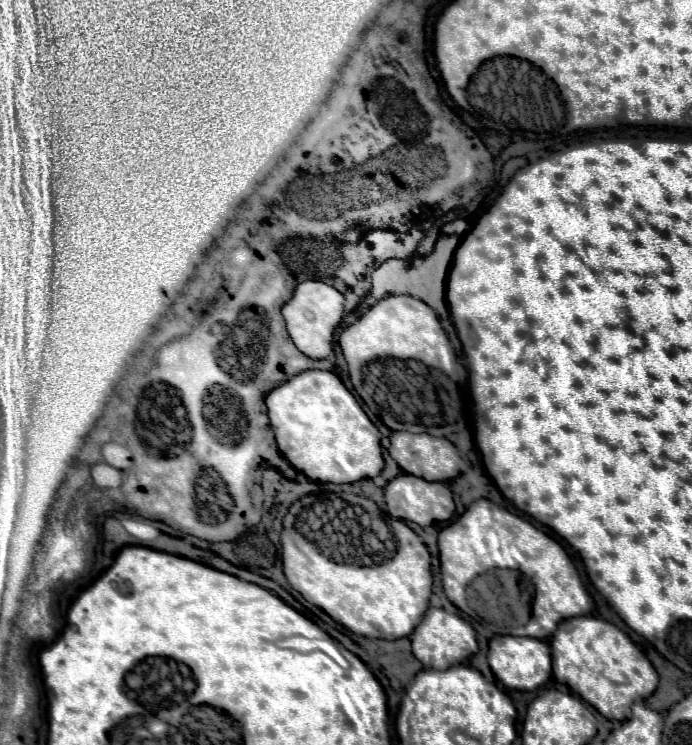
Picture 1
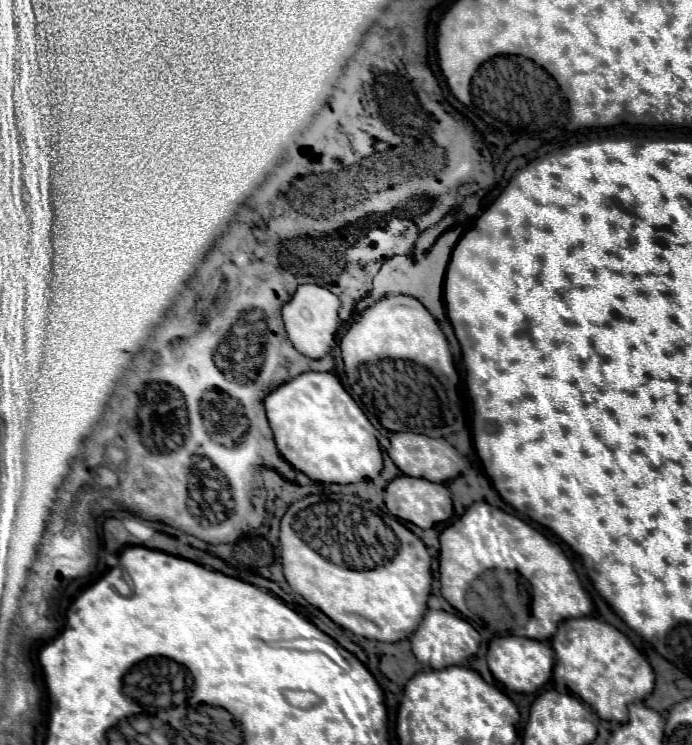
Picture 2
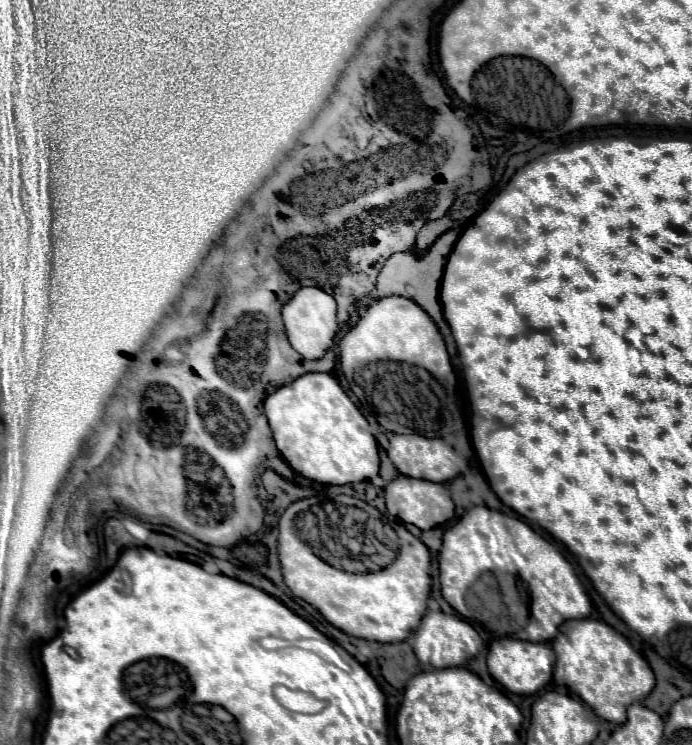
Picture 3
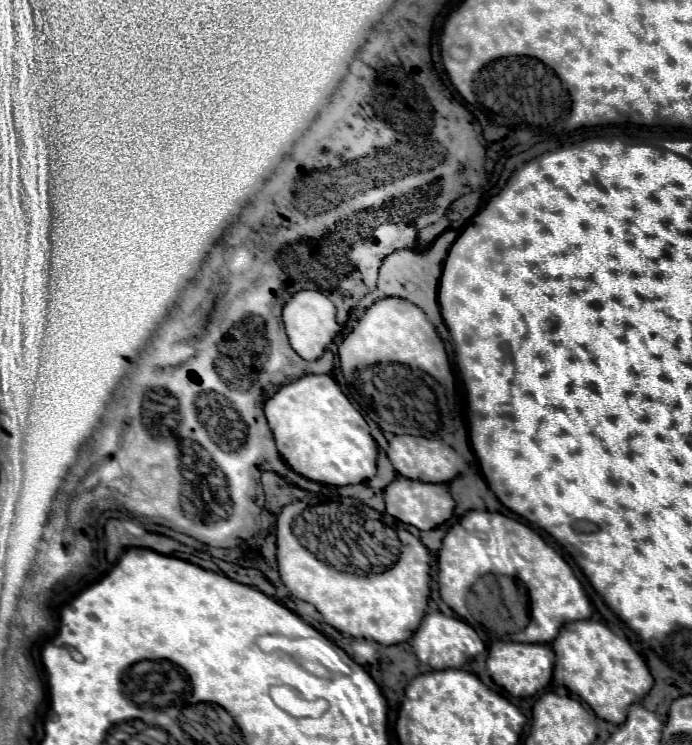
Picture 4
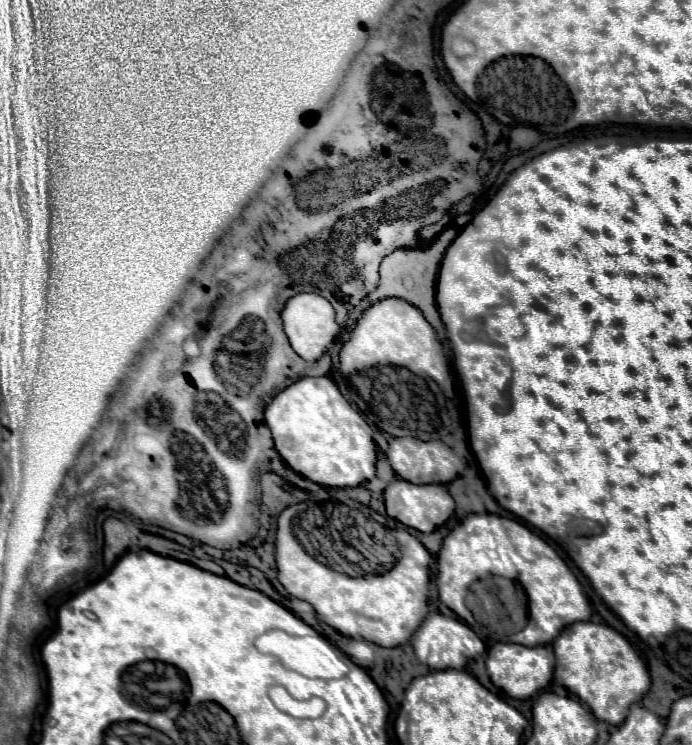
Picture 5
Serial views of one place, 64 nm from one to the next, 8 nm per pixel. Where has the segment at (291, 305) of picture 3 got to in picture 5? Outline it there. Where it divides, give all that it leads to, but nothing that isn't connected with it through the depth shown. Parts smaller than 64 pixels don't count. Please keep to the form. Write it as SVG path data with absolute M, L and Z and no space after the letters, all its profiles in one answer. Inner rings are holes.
M304 292L304 294L292 296L282 310L282 322L284 322L284 332L286 332L294 352L308 362L318 360L328 350L328 346L334 342L336 334L340 332L340 326L334 320L332 304L314 292L310 292L310 294Z

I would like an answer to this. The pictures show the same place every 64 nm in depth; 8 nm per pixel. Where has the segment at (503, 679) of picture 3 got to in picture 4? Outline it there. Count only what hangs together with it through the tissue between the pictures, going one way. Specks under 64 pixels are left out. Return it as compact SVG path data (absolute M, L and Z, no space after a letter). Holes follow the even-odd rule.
M500 640L489 646L486 666L488 666L492 680L498 686L502 686L512 696L526 698L526 696L534 696L536 692L548 686L552 678L552 668L554 668L554 652L550 644L527 644Z

